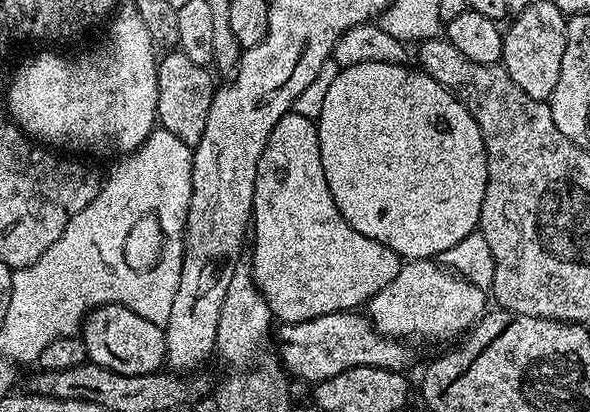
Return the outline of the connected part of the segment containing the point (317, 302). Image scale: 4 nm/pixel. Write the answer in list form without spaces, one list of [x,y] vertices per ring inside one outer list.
[[[292,111],[285,114],[279,120],[279,125],[273,127],[273,131],[265,143],[263,158],[257,163],[257,179],[255,180],[253,207],[251,208],[251,225],[253,226],[253,237],[255,233],[255,242],[252,245],[250,242],[249,245],[249,257],[251,253],[249,264],[251,273],[255,277],[255,286],[261,291],[265,303],[269,303],[272,318],[278,319],[280,322],[288,325],[301,323],[309,319],[317,319],[321,315],[329,315],[330,313],[345,313],[358,310],[360,307],[366,306],[371,297],[377,295],[377,291],[381,291],[381,287],[386,287],[387,284],[393,283],[393,279],[397,279],[397,271],[399,270],[401,259],[396,253],[389,247],[385,247],[381,243],[377,243],[357,231],[353,231],[353,227],[349,227],[349,223],[345,223],[341,211],[337,211],[337,203],[333,203],[333,195],[329,195],[329,183],[325,183],[325,179],[323,178],[319,130],[316,122],[312,118],[300,113]]]

